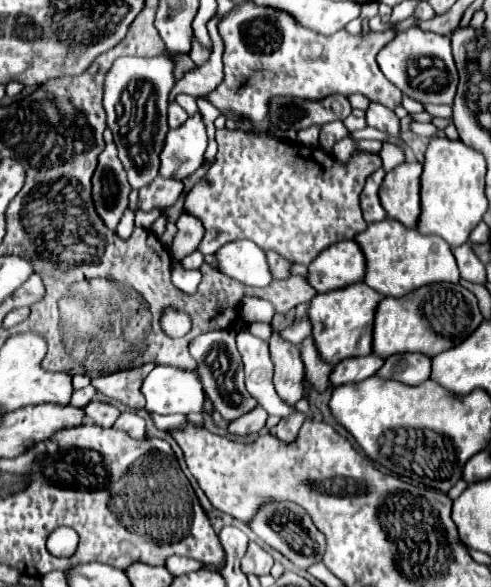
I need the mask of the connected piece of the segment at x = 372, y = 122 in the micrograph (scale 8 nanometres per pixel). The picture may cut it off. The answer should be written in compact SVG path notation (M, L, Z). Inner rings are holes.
M372 102L366 110L366 122L368 122L368 126L372 126L376 130L386 132L394 140L400 140L400 120L394 114L394 110Z

